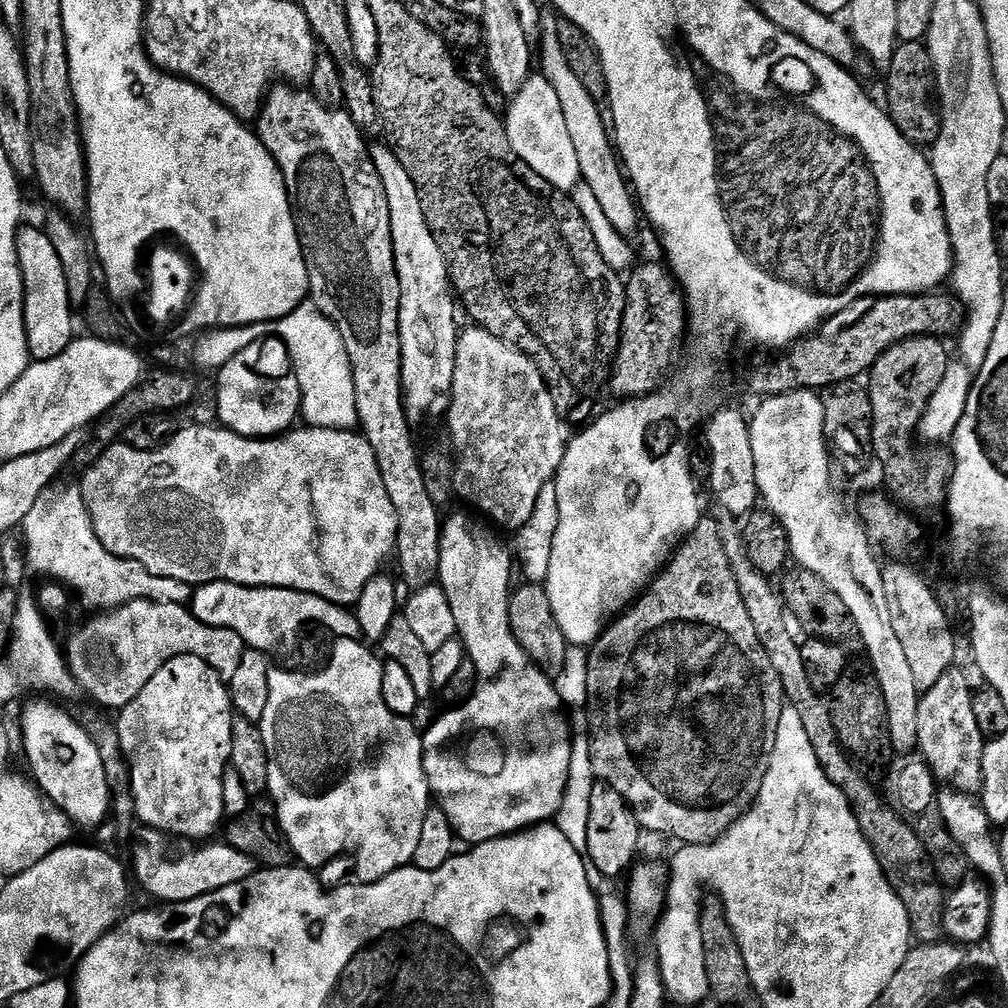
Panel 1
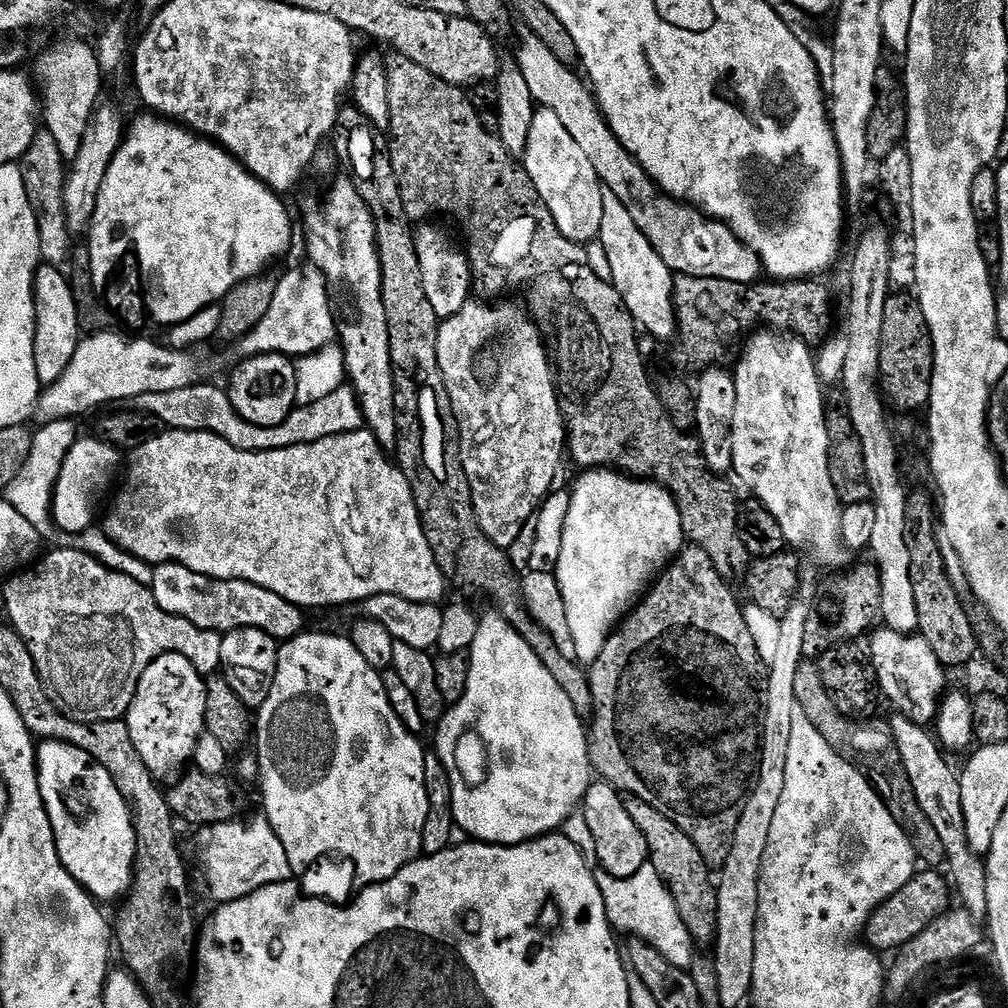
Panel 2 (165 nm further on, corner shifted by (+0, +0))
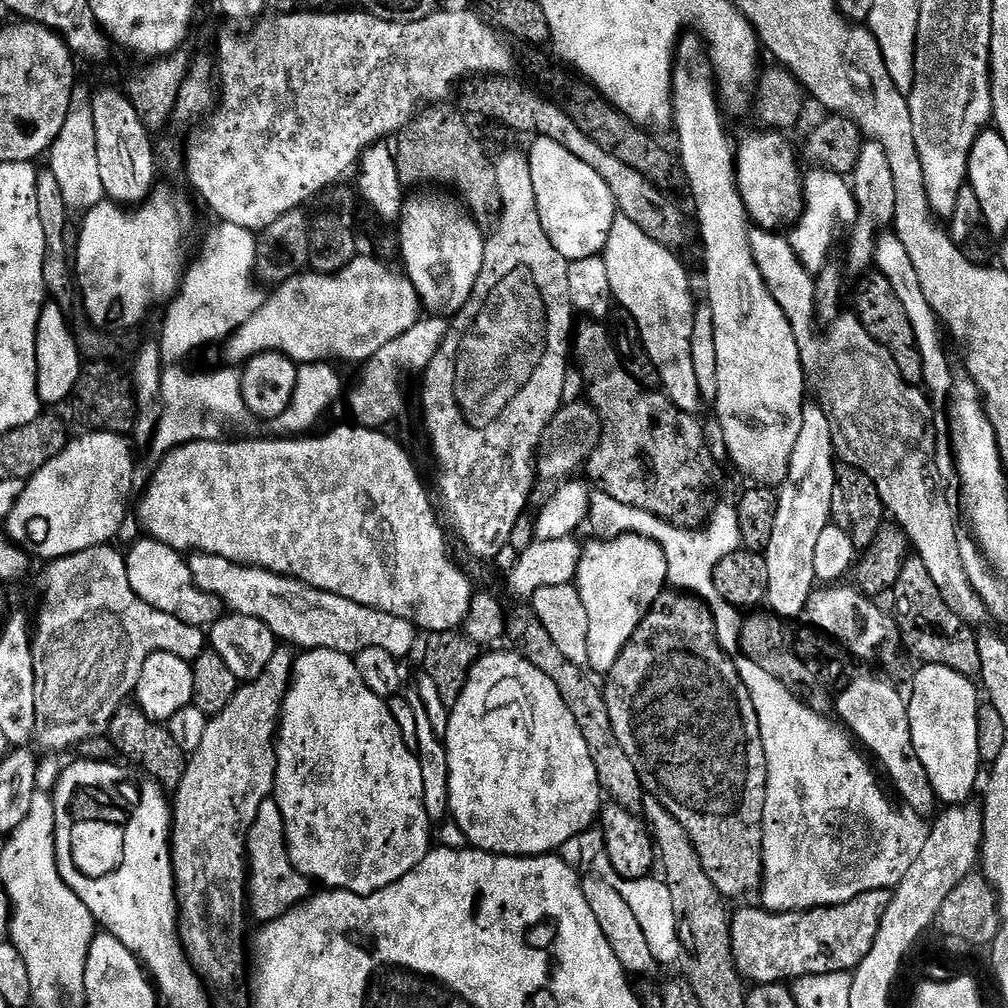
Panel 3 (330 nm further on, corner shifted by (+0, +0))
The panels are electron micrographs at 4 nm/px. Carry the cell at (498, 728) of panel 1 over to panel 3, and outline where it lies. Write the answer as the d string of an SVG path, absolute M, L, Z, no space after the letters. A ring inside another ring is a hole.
M500 650L489 651L477 660L462 698L448 713L448 729L442 740L449 758L448 810L469 845L481 852L546 856L597 823L602 811L598 770L594 770L582 730L562 702L558 686L519 651L496 651Z

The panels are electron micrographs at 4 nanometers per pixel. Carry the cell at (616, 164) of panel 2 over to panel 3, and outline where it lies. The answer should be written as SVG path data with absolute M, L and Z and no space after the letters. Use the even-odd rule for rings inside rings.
M759 226L753 227L750 232L752 238L752 253L754 254L754 262L758 266L758 270L762 274L762 278L766 282L766 286L770 290L770 294L774 298L774 302L778 302L778 306L782 306L782 314L786 314L786 318L790 322L790 326L794 330L794 342L798 342L798 354L800 361L804 367L804 374L807 383L821 396L822 407L828 414L828 421L832 423L832 445L836 448L836 458L841 465L857 468L862 474L866 474L866 478L870 478L870 482L874 482L874 486L878 490L878 494L882 498L887 515L891 517L895 523L899 524L901 530L907 534L909 540L912 541L912 547L915 555L922 558L922 562L926 562L926 570L930 573L930 578L934 578L934 586L938 586L938 594L942 594L942 602L946 602L946 606L954 614L958 614L958 618L962 618L969 626L977 626L984 620L984 612L986 613L986 605L984 600L974 590L974 586L970 582L970 578L966 578L966 570L962 566L962 556L960 554L960 540L956 536L956 522L952 518L952 510L947 502L940 497L940 488L936 485L938 481L938 473L934 467L934 456L930 451L930 440L928 444L928 404L930 400L927 395L917 385L908 384L902 378L902 370L898 370L898 366L894 362L894 358L890 354L890 350L886 350L874 338L870 338L867 334L860 334L856 344L844 332L836 332L827 340L826 337L820 336L820 332L816 329L818 325L818 313L816 310L816 281L813 273L806 270L806 266L802 266L802 262L798 258L798 254L794 254L794 250L790 246L790 242L783 235L777 234L772 230L765 230Z

